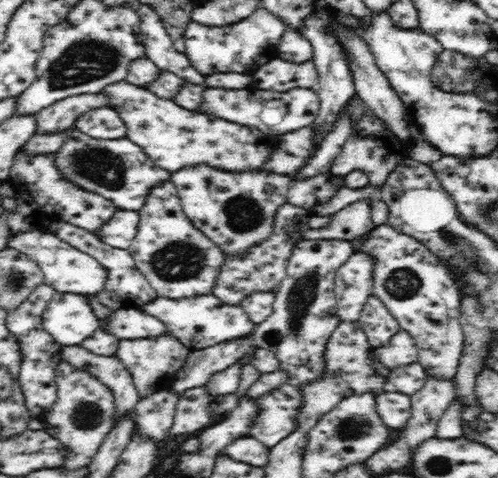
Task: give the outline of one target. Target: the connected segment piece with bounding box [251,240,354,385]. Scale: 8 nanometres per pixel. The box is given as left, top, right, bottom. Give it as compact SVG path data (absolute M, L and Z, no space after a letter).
M302 240L292 249L286 276L274 292L273 313L269 314L263 323L255 326L255 332L251 337L254 348L266 349L275 355L279 362L280 371L284 371L290 379L288 384L310 384L310 382L318 381L325 372L324 350L326 350L326 342L341 321L337 313L337 298L334 292L335 272L352 254L354 254L354 247L350 241L344 240Z

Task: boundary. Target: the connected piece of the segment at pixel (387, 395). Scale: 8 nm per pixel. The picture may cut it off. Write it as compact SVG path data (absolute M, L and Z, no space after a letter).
M390 388L375 396L376 412L388 428L402 428L410 418L411 400L408 395Z

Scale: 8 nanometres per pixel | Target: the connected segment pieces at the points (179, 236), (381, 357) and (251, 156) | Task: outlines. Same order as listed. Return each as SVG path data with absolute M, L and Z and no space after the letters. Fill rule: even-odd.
M164 181L152 187L137 213L138 232L127 251L157 296L183 299L210 295L219 268L225 261L225 252L190 222L183 211L176 185Z
M401 329L381 347L372 349L380 364L389 370L418 362L418 347L409 332Z
M126 80L108 84L102 89L108 95L108 108L113 109L126 125L126 139L138 145L156 167L168 173L206 164L227 172L260 170L274 148L272 136L255 127L237 124L207 113L192 112L171 99L158 97L147 88Z

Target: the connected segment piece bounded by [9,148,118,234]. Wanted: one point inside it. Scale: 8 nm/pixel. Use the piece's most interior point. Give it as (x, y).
(37, 176)

